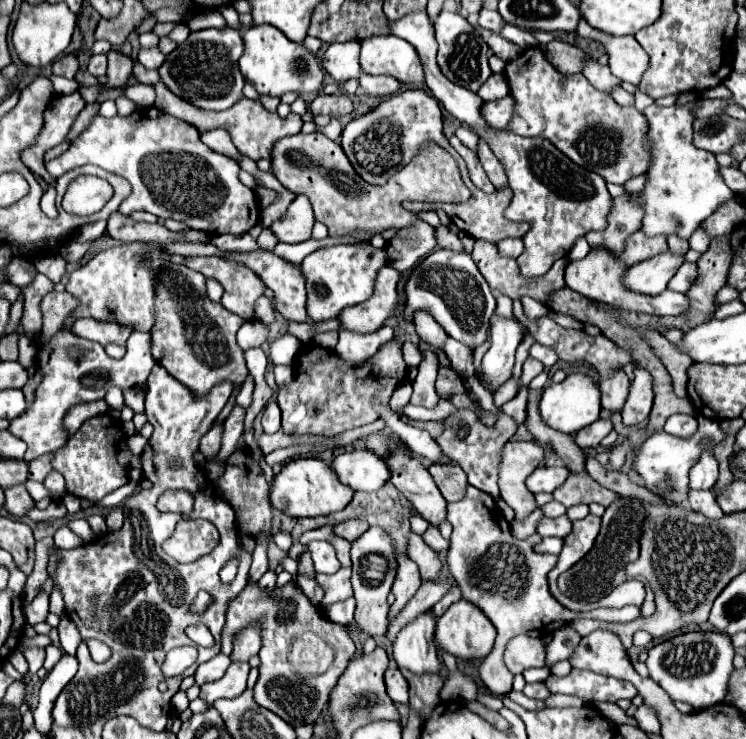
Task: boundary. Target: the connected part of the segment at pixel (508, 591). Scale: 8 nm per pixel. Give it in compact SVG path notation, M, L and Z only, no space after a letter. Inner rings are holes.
M468 488L466 496L460 502L448 504L448 522L452 524L450 550L446 556L448 570L454 576L456 584L462 590L462 598L478 606L486 618L498 630L494 650L480 664L480 680L494 696L504 696L512 690L514 674L504 666L504 650L510 638L522 632L536 632L536 636L552 634L554 630L570 624L576 618L594 618L606 622L630 622L640 616L640 608L598 608L590 612L572 612L564 608L548 590L546 574L556 566L558 556L548 552L536 552L534 546L542 542L540 534L534 534L526 540L516 540L510 532L510 526L504 522L502 514L496 508L496 502L476 490ZM500 544L500 550L490 550L490 546Z

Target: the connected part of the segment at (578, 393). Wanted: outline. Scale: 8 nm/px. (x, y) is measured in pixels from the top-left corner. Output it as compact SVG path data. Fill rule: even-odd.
M570 374L564 382L560 382L560 384L552 382L550 386L546 386L542 400L538 404L538 412L540 412L540 418L544 418L544 424L548 424L550 428L556 428L564 434L576 434L578 430L582 430L598 420L600 388L586 374Z

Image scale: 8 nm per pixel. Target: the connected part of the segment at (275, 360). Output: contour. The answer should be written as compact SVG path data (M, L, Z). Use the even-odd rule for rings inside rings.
M284 334L280 338L274 338L268 346L269 359L274 365L293 365L300 348L302 348L300 340L292 334Z

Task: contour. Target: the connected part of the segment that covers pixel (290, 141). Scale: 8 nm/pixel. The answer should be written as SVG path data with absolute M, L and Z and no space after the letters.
M294 134L278 140L270 156L270 172L280 180L280 184L294 194L310 196L314 218L328 226L330 236L346 236L354 232L380 234L390 228L404 228L416 222L416 214L404 210L400 204L404 200L420 202L464 202L470 198L470 190L464 186L458 166L448 152L436 144L426 144L420 154L404 166L388 184L374 186L364 182L352 168L350 160L338 142L330 138L318 138L316 134Z

